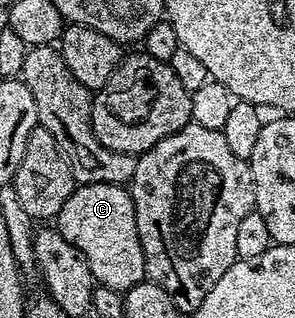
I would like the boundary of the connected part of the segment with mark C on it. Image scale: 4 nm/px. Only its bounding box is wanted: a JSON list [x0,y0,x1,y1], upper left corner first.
[54,183,145,293]

